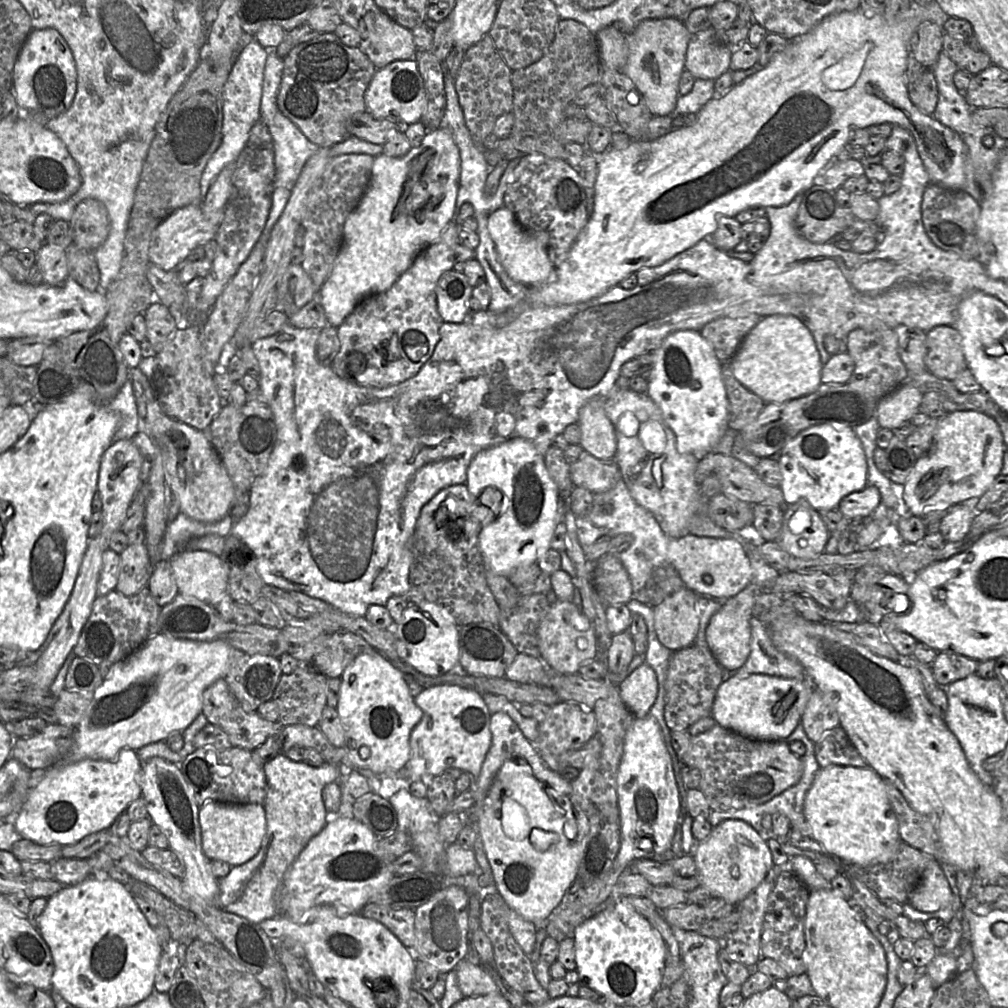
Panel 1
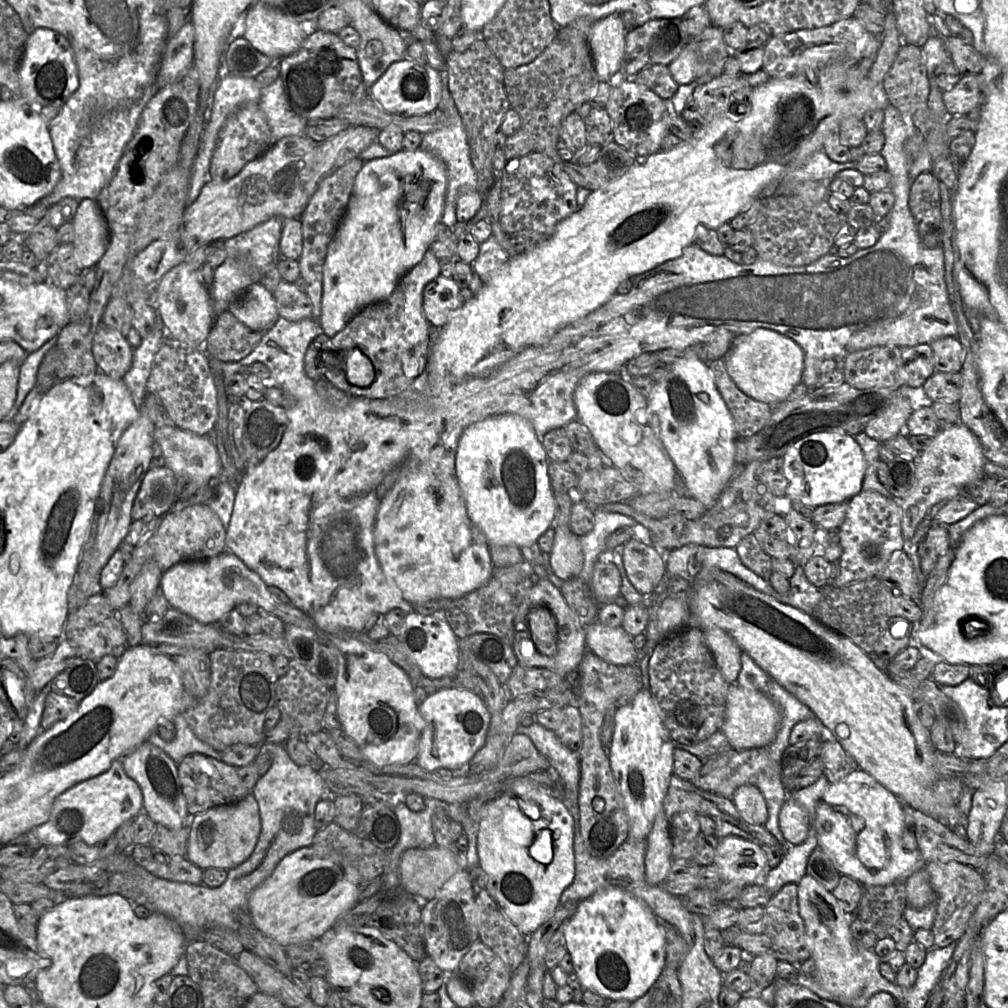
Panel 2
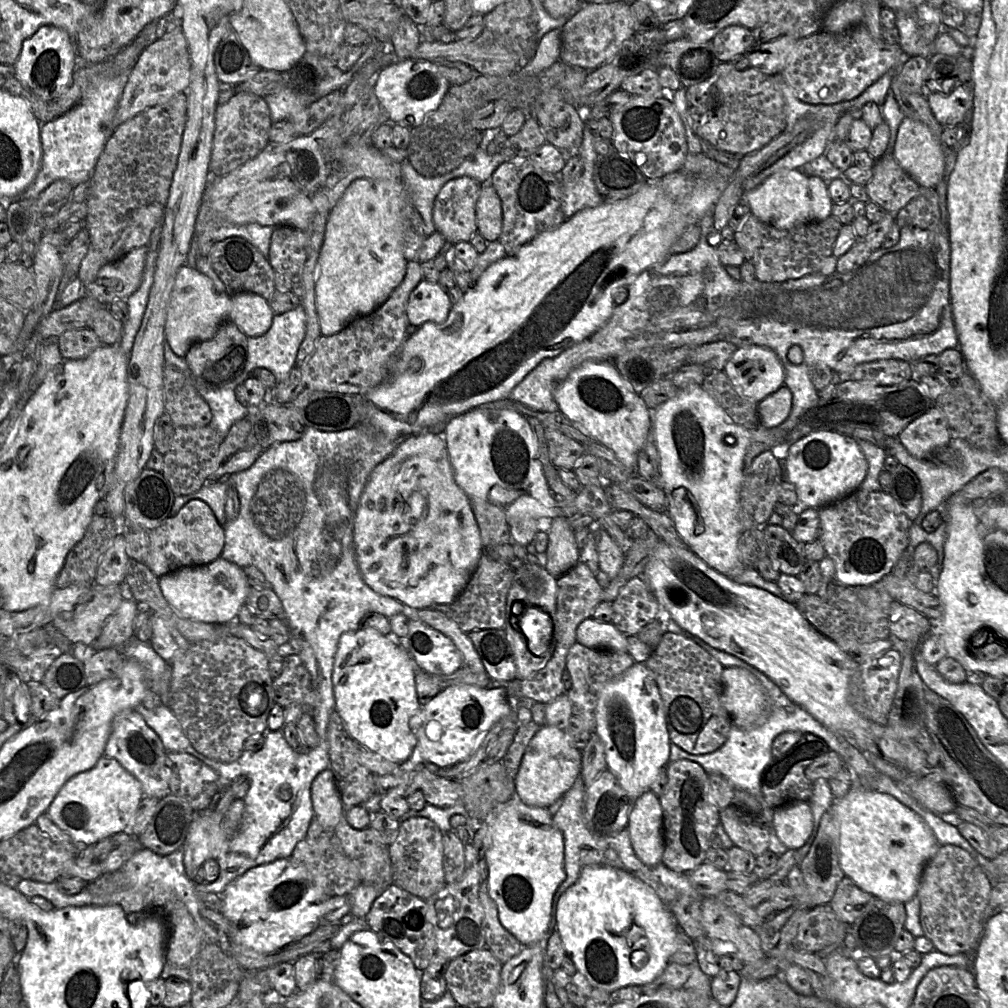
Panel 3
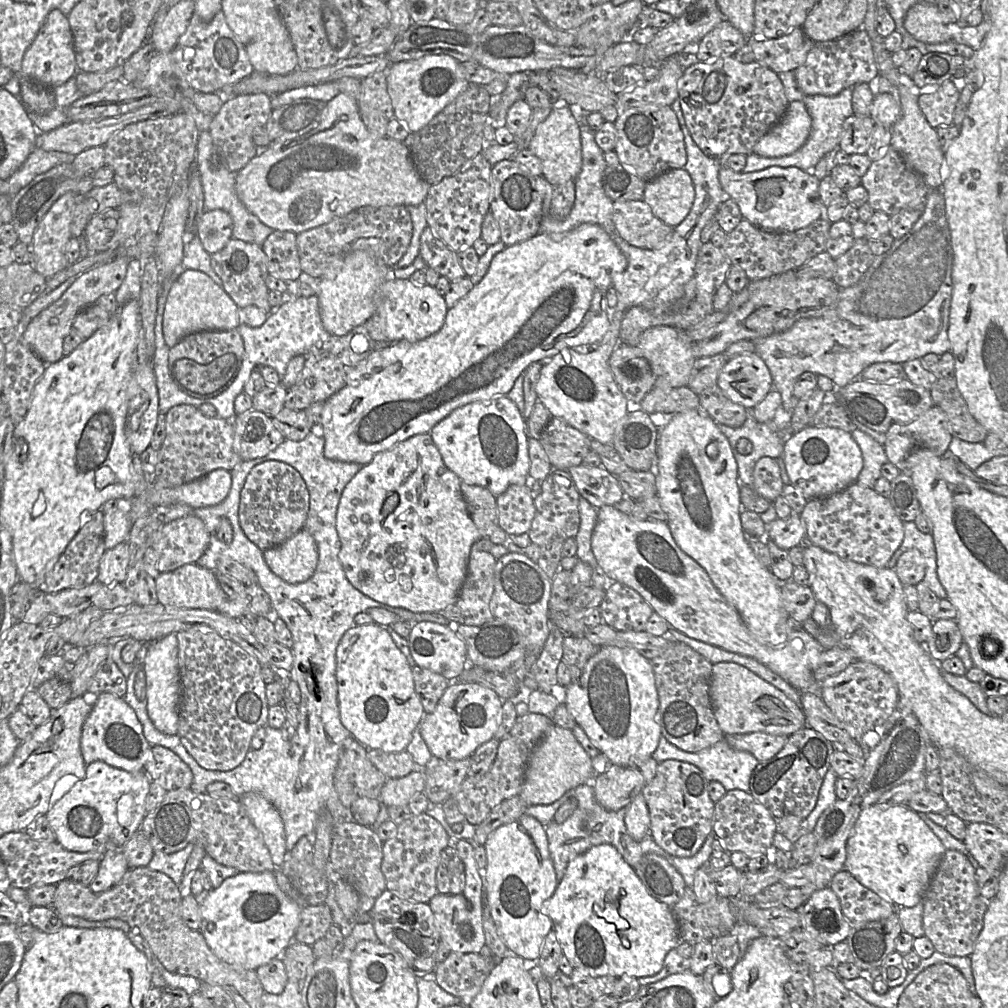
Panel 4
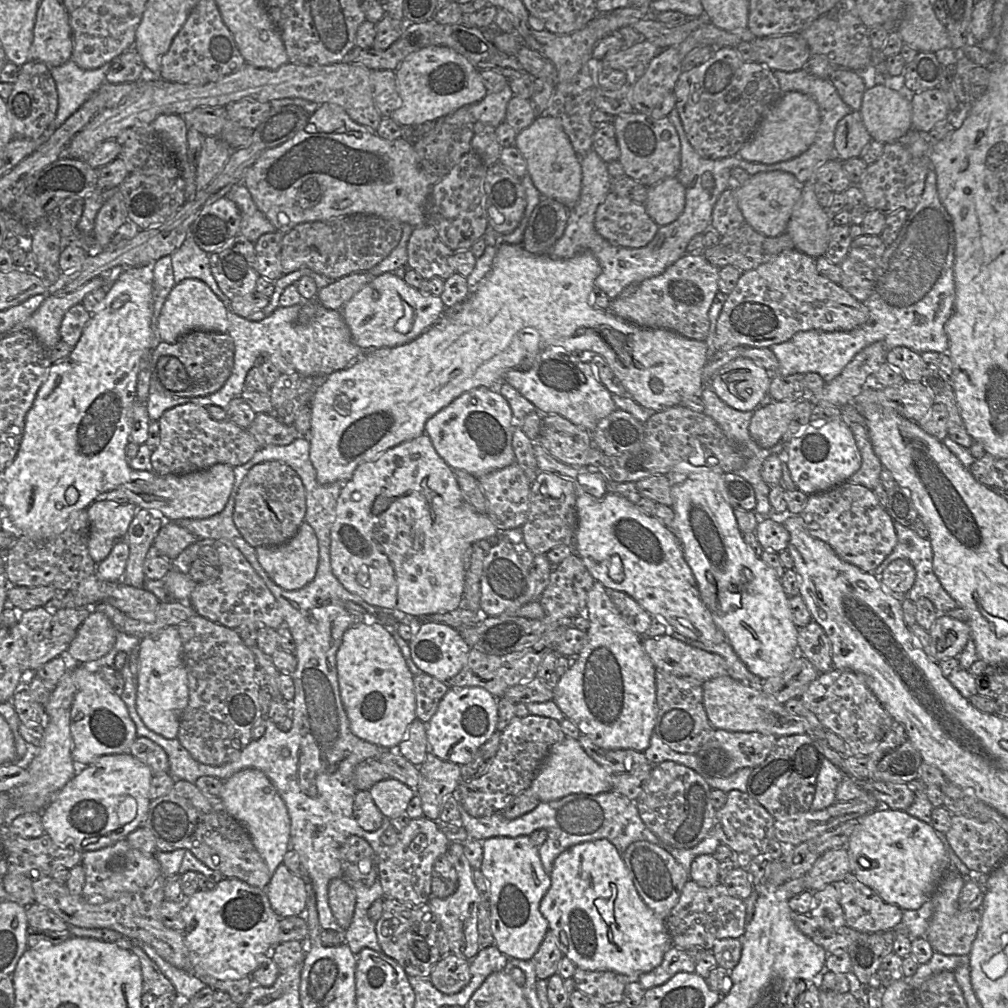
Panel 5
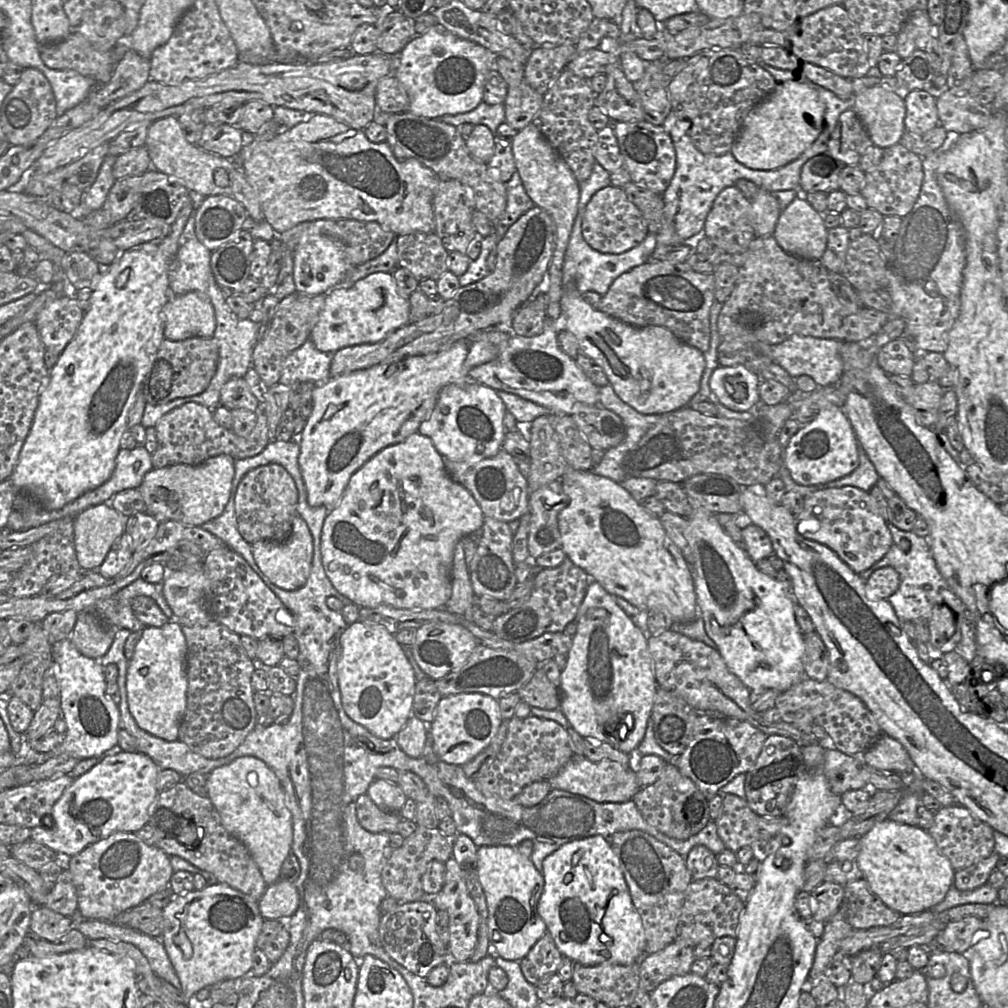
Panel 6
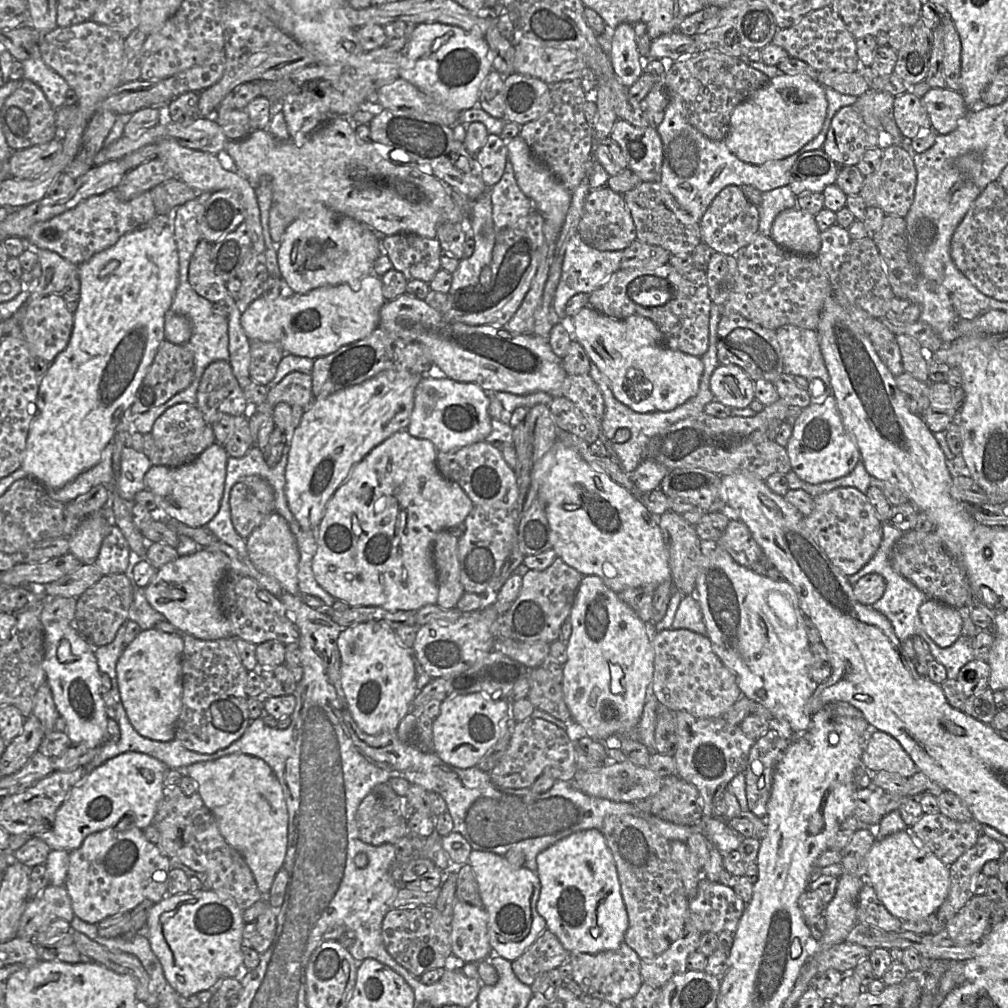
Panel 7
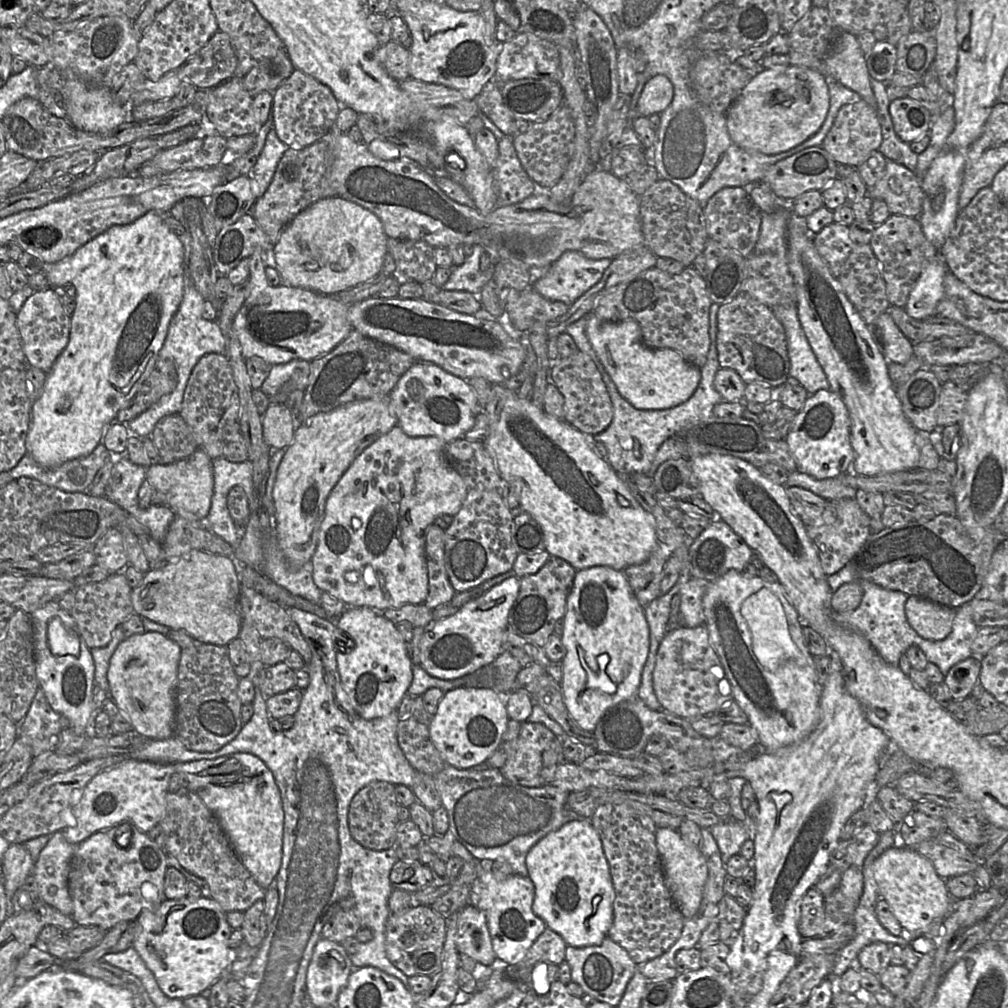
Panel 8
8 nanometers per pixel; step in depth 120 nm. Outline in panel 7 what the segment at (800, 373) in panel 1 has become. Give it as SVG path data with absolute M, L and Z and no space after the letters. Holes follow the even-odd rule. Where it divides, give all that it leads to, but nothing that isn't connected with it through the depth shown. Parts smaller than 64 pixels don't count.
M719 364L710 378L710 390L716 401L730 407L743 409L754 396L753 380L735 364Z

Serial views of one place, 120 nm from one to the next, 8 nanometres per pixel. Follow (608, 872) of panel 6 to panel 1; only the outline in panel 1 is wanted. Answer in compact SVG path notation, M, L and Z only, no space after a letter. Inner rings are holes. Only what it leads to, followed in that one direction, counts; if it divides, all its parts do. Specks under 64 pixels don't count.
M617 902L577 926L573 933L580 982L619 1005L652 1000L665 965L666 946L660 933L632 905Z

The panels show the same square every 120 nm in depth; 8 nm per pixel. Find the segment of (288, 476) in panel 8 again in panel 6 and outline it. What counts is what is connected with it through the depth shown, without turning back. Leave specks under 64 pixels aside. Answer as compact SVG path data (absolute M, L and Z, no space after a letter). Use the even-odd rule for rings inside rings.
M511 322L497 324L468 335L448 349L429 355L408 356L400 361L378 364L336 378L330 378L312 390L313 409L300 437L298 464L312 507L333 509L351 476L375 454L387 446L405 440L417 432L419 425L432 412L440 390L448 384L465 384L472 368L496 358L499 346L512 333Z

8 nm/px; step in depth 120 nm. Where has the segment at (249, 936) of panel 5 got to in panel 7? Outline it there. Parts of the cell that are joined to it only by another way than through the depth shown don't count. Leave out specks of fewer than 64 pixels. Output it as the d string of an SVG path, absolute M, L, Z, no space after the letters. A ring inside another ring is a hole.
M213 890L165 896L150 909L146 921L146 937L162 965L167 982L179 995L196 995L205 990L213 993L223 979L236 976L238 967L243 964L243 911L234 901L221 898Z

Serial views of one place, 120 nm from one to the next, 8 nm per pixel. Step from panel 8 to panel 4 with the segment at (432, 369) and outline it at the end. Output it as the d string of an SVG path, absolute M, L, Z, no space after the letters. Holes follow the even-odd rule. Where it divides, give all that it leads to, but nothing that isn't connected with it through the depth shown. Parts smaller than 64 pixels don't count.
M507 396L472 402L453 410L430 431L445 466L470 485L482 486L497 497L511 485L527 485L537 494L540 485L529 478L529 435L526 420Z

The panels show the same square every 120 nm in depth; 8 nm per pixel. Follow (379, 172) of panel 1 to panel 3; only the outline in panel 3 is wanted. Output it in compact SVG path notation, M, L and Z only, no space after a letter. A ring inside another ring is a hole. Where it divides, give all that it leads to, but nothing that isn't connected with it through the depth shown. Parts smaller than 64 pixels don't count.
M359 178L348 186L330 211L315 270L315 301L321 335L336 334L354 319L374 312L400 285L408 263L403 255L403 209L407 204L410 204L407 189L401 178Z

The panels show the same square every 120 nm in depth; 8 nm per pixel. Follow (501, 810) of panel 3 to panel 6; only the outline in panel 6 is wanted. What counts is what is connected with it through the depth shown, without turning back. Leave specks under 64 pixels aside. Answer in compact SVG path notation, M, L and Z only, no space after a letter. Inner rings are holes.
M509 846L479 847L475 868L486 896L490 943L499 957L519 962L547 932L547 926L538 914L538 902L544 888L543 875L530 858Z

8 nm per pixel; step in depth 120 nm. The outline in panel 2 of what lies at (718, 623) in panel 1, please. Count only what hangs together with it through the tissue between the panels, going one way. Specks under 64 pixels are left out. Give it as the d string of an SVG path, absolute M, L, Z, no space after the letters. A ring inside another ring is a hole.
M713 627L703 630L714 660L728 683L737 682L741 670L742 649L724 630Z

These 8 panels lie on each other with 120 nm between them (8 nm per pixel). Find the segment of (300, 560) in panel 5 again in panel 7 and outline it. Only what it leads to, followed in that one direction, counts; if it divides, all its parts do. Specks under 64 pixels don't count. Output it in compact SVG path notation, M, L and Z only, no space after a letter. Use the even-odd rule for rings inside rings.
M277 512L267 516L246 539L248 557L262 573L277 580L282 588L290 594L298 594L298 564L300 553L296 538L288 522Z

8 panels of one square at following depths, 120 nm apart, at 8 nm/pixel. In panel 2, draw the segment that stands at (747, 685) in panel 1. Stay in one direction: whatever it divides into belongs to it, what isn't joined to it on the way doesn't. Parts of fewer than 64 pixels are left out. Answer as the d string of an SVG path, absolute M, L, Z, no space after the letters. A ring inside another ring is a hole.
M737 683L729 685L721 731L727 737L732 748L743 750L769 746L777 735L780 721L778 709L761 691L747 689Z

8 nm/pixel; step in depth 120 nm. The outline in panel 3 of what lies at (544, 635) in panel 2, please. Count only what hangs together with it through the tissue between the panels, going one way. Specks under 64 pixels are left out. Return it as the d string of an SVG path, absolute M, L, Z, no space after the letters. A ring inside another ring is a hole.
M522 603L520 630L527 636L529 649L536 655L545 655L550 649L554 625L550 615L539 607Z

